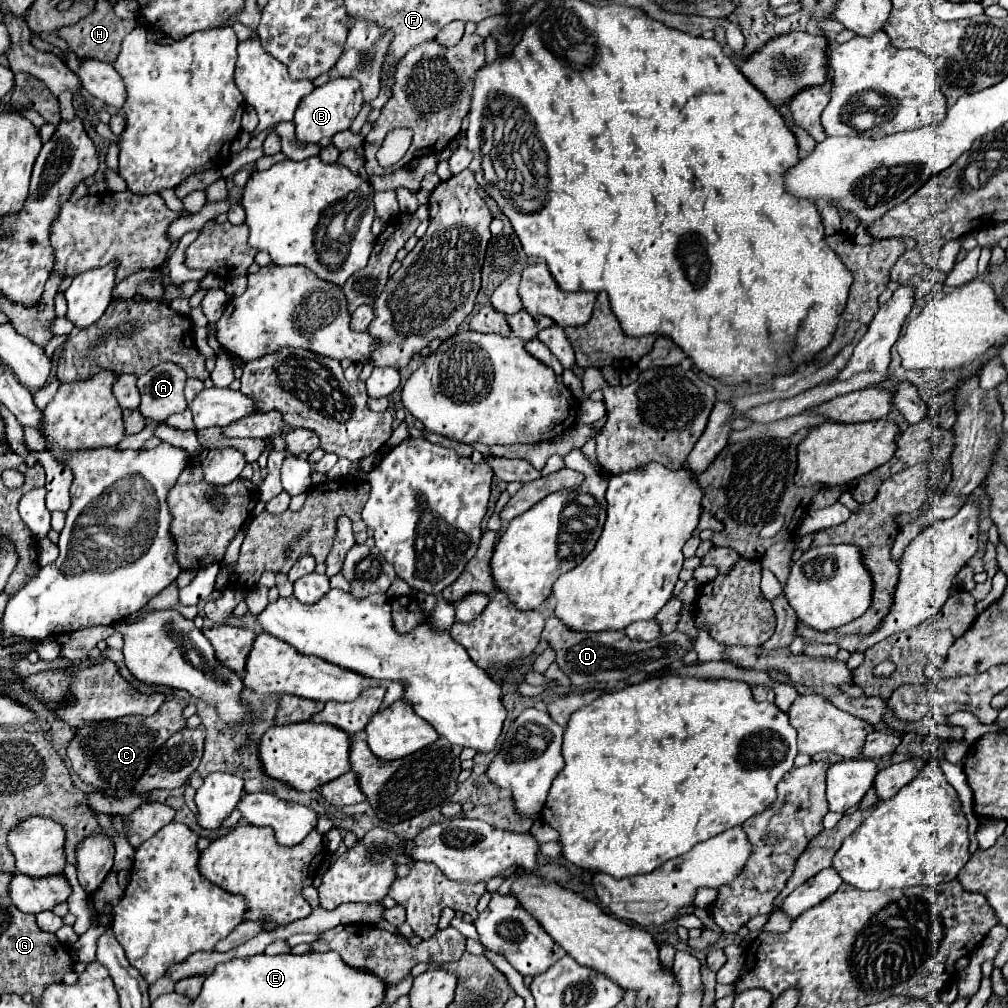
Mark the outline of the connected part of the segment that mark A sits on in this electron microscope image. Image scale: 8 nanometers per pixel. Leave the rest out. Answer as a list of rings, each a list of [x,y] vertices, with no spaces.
[[[158,364],[136,380],[142,396],[138,410],[144,414],[146,424],[162,424],[168,416],[188,408],[184,382],[186,372],[176,364]]]

